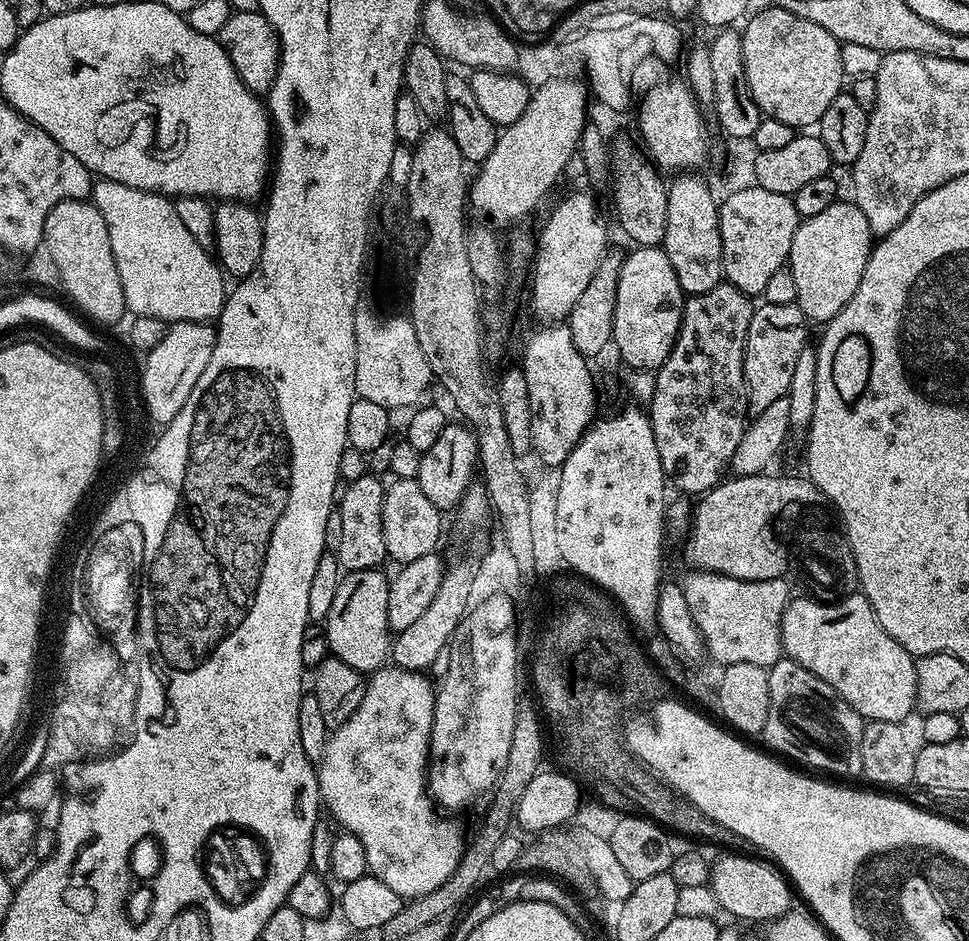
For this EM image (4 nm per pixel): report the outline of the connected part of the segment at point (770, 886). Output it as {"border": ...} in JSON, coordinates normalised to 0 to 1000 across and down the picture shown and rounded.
{"border":[[[747,908],[740,918],[736,917],[733,922],[735,949],[746,968],[748,965],[753,972],[761,973],[764,978],[802,978],[818,964],[818,945],[804,921],[798,920],[792,913],[775,914],[776,912],[772,908]]]}

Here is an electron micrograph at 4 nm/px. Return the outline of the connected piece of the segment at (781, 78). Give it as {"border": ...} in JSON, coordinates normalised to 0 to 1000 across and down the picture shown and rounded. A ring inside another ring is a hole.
{"border":[[[794,6],[778,13],[771,18],[772,27],[764,34],[764,64],[768,67],[768,82],[778,108],[789,124],[811,130],[818,138],[834,138],[837,132],[838,135],[845,133],[848,121],[852,121],[852,113],[861,108],[873,89],[868,44],[863,43],[857,32],[848,32],[844,23],[824,19],[824,15],[815,15],[815,11]]]}

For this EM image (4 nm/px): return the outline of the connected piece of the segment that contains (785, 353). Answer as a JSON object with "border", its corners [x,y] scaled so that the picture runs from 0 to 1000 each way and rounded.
{"border":[[[788,321],[777,330],[767,376],[768,411],[775,441],[786,439],[796,428],[812,420],[824,376],[832,368],[832,348],[834,342],[820,322]]]}

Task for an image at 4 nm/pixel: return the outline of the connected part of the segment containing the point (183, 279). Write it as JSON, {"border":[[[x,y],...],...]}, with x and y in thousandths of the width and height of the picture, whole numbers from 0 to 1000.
{"border":[[[103,189],[95,197],[93,213],[111,237],[114,266],[118,266],[118,278],[122,283],[122,295],[126,295],[126,312],[133,333],[163,338],[172,344],[184,341],[219,342],[226,337],[234,319],[232,290],[217,271],[216,265],[200,257],[196,244],[192,244],[191,238],[184,232],[182,218],[174,209]]]}

